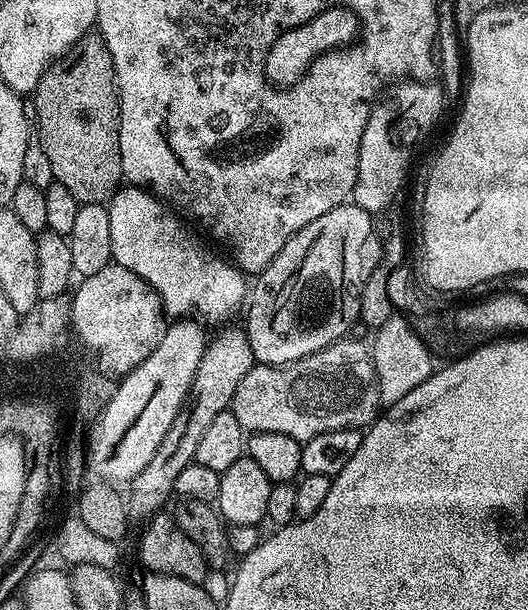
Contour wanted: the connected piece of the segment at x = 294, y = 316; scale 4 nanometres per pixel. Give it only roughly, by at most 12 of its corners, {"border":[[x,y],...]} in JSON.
{"border":[[348,202],[297,230],[313,246],[273,332],[245,312],[258,363],[286,366],[359,320],[372,213]]}

